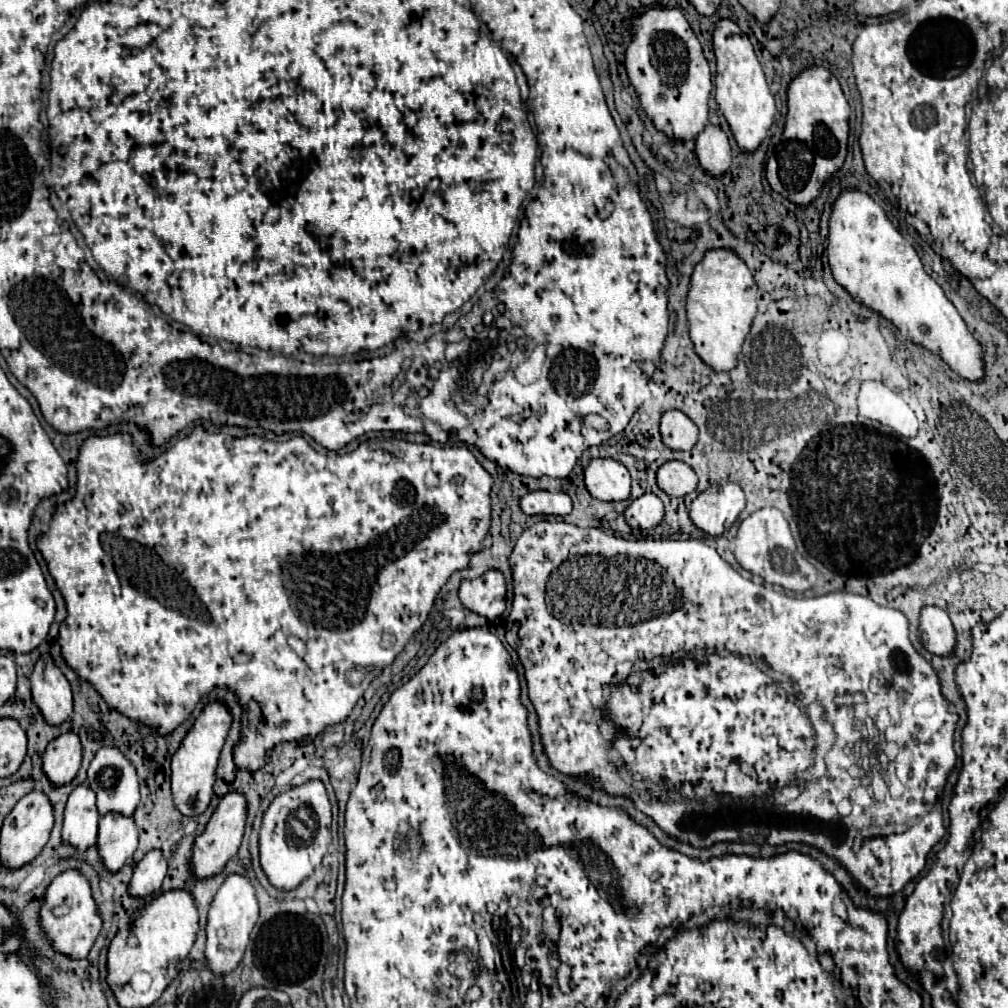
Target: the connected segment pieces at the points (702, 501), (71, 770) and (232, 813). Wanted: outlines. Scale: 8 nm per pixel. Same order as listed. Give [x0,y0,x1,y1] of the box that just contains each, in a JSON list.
[[691,484,745,536],[43,732,81,784],[191,792,247,880]]

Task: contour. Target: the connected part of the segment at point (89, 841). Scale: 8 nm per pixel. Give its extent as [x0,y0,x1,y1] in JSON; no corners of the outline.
[61,786,99,852]

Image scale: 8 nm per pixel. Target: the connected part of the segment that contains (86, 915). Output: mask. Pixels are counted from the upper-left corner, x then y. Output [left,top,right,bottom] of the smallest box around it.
[39,870,101,960]

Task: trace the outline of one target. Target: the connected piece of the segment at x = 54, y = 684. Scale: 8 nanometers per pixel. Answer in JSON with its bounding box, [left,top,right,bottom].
[31,654,73,726]

